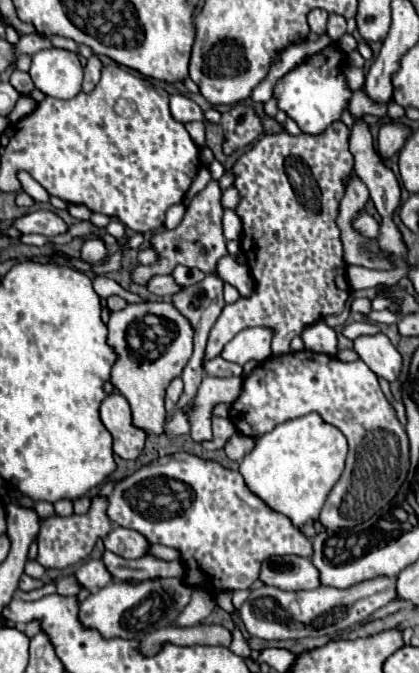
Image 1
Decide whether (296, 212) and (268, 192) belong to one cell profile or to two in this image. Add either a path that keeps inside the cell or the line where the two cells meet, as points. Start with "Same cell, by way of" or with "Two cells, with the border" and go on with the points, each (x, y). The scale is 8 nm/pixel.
Same cell, by way of (272, 207)

